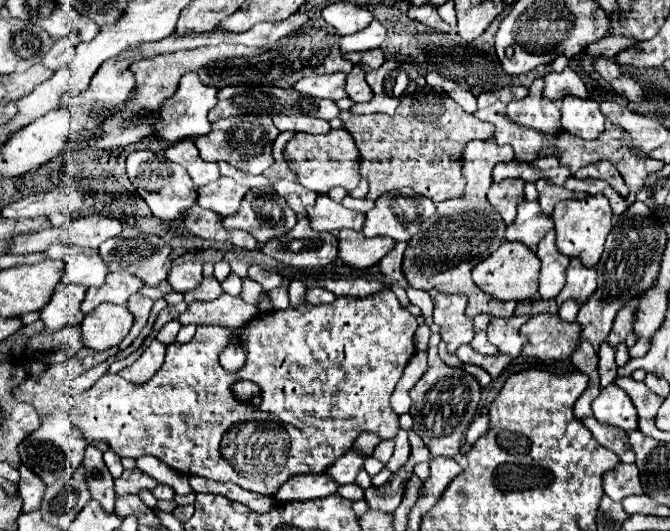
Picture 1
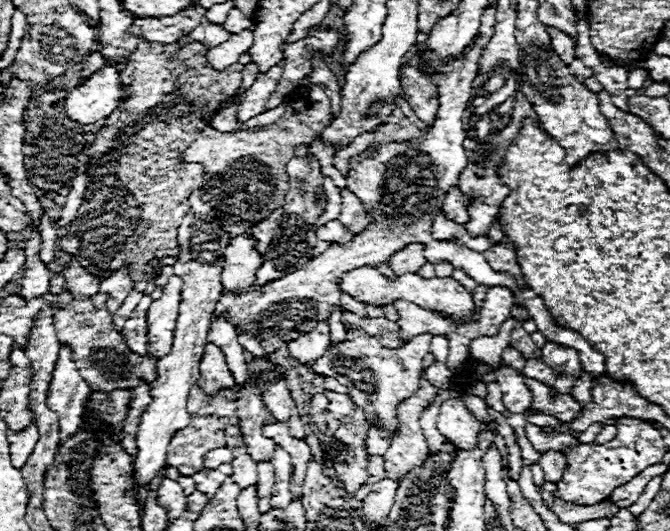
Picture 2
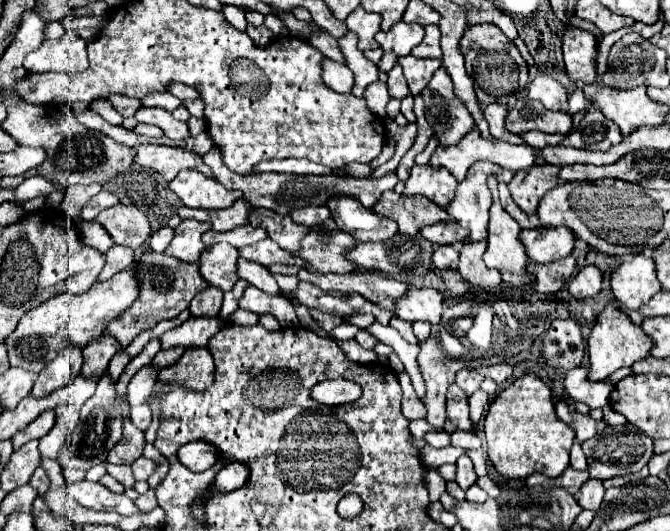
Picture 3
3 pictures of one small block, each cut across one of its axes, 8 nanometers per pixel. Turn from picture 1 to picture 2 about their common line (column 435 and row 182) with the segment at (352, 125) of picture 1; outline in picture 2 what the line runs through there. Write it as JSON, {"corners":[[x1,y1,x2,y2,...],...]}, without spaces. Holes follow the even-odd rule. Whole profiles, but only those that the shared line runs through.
{"corners":[[138,40,136,50,130,54,130,58,128,58,128,62,124,66,122,82,126,86,126,96,120,102,120,106,116,108,116,112,112,112,112,116,106,118,106,126,96,132,96,138,94,138,92,146,88,148,90,162,88,162,88,170,86,170,88,188,86,188,86,194,84,194,84,202,82,202,82,206,78,210,76,220,68,228,62,230,60,242,58,242,62,252,70,254,72,260,78,260,82,266,92,270,100,278,106,278,106,276,114,274,118,268,122,268,124,262,128,262,132,266,134,264,146,266,156,256,174,256,176,258,180,254,176,232,178,232,178,226,180,226,182,218,188,212,188,194,202,184,202,170,204,170,200,164,180,162,180,156,184,154,188,144,196,138,196,132,200,132,204,126,210,124,212,116,220,110,220,104,226,102,234,94,234,90,240,88,240,84,242,84,242,70,220,70,220,72,216,72,206,62,206,52,208,52,208,48,204,48,204,44,184,44,184,46,178,46,178,44,148,44,148,40]]}

